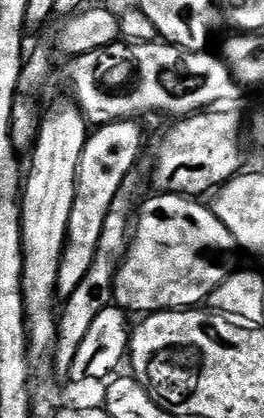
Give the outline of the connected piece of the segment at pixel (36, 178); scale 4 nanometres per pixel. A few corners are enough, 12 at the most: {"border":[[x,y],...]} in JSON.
{"border":[[41,118],[20,193],[30,360],[57,344],[56,294],[88,122]]}

